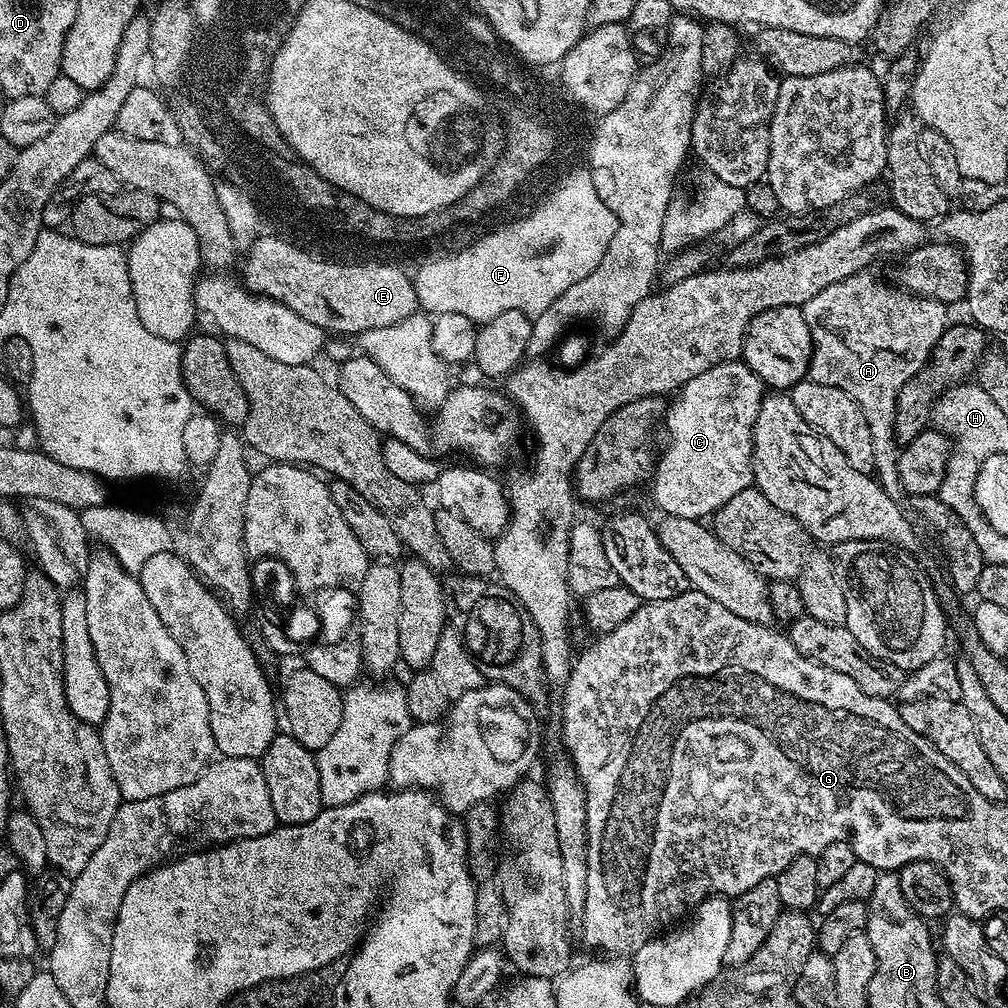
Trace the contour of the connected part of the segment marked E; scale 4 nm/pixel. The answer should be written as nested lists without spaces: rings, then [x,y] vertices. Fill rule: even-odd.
[[[270,230],[270,238],[264,240],[264,246],[260,246],[260,250],[258,250],[258,246],[255,246],[256,252],[248,252],[248,257],[243,263],[244,276],[242,275],[242,282],[246,288],[255,292],[256,295],[264,295],[272,300],[282,301],[288,309],[294,311],[300,318],[312,322],[325,332],[334,330],[342,334],[358,336],[362,332],[393,325],[417,311],[419,301],[414,281],[408,272],[406,274],[398,268],[399,265],[384,264],[381,267],[359,267],[355,263],[345,263],[326,258],[314,262],[284,242],[284,237],[277,230]]]

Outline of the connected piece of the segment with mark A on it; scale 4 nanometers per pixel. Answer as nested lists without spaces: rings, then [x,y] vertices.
[[[865,270],[842,282],[834,282],[834,286],[818,290],[814,298],[802,305],[806,326],[812,335],[812,359],[807,375],[822,386],[838,386],[838,390],[846,390],[846,394],[854,398],[854,402],[862,410],[862,418],[866,418],[866,426],[870,426],[875,479],[879,480],[890,498],[899,501],[902,496],[898,478],[901,445],[897,444],[894,434],[898,390],[902,390],[902,386],[906,386],[906,382],[910,382],[910,378],[914,378],[914,374],[918,374],[928,363],[932,351],[936,349],[938,338],[942,338],[948,328],[950,308],[947,304],[939,304],[937,300],[927,300],[925,296],[913,296],[899,286],[891,288],[872,274]]]

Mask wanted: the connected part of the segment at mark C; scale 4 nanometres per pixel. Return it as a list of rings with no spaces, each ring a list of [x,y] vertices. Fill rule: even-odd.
[[[725,360],[715,364],[706,370],[706,374],[690,378],[690,382],[679,389],[675,397],[677,400],[667,405],[662,420],[662,425],[668,431],[668,445],[656,464],[656,473],[652,472],[650,476],[652,500],[661,508],[664,516],[703,521],[715,514],[723,504],[730,502],[734,494],[742,494],[742,490],[753,487],[752,431],[765,395],[764,381],[740,360]]]

